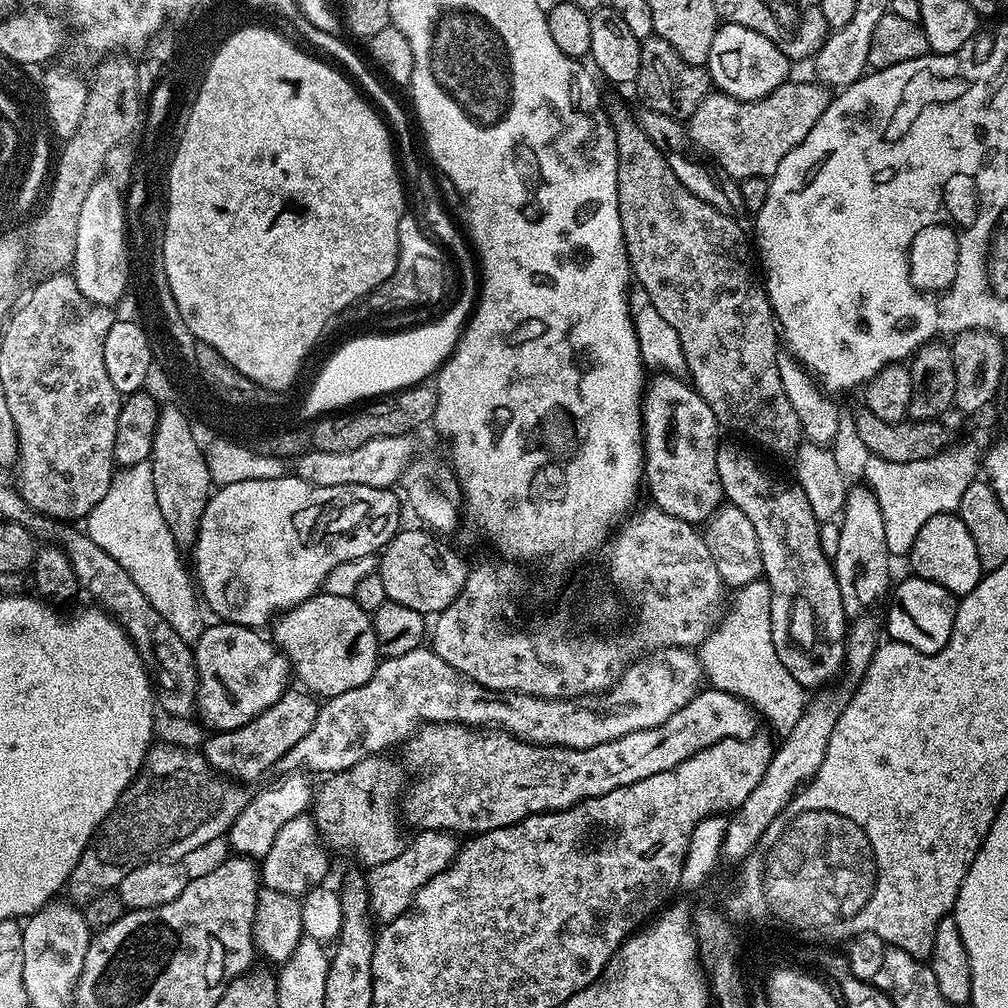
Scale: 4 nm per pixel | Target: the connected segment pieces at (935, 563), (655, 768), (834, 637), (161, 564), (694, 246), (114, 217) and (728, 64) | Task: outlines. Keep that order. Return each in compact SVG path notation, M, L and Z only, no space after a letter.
M951 512L938 513L918 530L910 551L911 558L911 571L915 575L926 578L930 582L938 582L938 586L942 586L957 598L962 598L970 590L974 590L982 575L978 552L975 550L974 540L966 528L966 523Z
M708 686L698 691L686 706L661 725L653 729L634 730L613 741L589 748L553 748L550 744L530 744L503 730L478 730L475 736L468 736L468 772L472 772L472 784L452 784L452 792L428 792L428 788L422 788L422 796L412 796L405 791L402 820L405 825L413 824L416 830L453 834L483 834L498 830L517 824L528 816L537 816L540 812L561 812L563 808L573 808L583 800L605 796L610 794L610 790L642 782L642 778L654 778L654 774L669 772L671 768L686 762L686 758L714 746L719 740L749 740L757 735L756 720L757 709L742 697Z
M728 442L720 443L716 448L716 465L718 466L720 485L724 491L724 500L734 505L738 510L742 510L742 514L746 514L746 518L750 518L750 523L754 525L754 534L758 534L758 550L762 554L762 566L764 567L762 576L768 582L770 594L772 595L770 598L770 630L773 632L774 649L777 651L779 661L786 666L786 669L794 676L795 681L800 682L804 689L819 689L821 686L827 685L824 684L827 680L834 679L838 674L841 675L844 667L844 645L846 642L846 617L842 606L842 594L838 590L838 582L836 581L835 572L832 571L832 561L829 553L824 553L824 548L820 545L821 525L811 509L810 502L807 501L806 494L803 493L796 482L783 484L782 481L775 480L766 469L760 468L759 462L754 457L740 452L738 445L728 444Z
M144 460L122 474L113 479L106 498L88 512L87 534L110 554L110 558L114 558L114 562L118 562L118 566L122 566L122 570L126 570L126 574L130 574L130 578L134 578L134 586L141 588L146 598L150 598L154 610L174 626L178 638L194 642L204 633L206 619L200 613L202 604L189 573L188 576L184 573L179 558L172 553L178 540L166 518L162 518L162 510L158 510L152 465Z
M616 108L610 112L612 130L616 135L616 149L618 150L618 162L616 163L616 177L618 178L618 214L622 222L622 234L624 235L624 245L628 255L628 267L631 275L648 291L647 303L652 304L654 310L662 316L670 326L677 331L680 339L680 350L685 356L685 366L690 383L695 388L696 393L703 398L706 406L714 410L717 422L725 429L733 428L736 432L741 432L744 436L749 436L756 444L761 444L764 448L769 448L772 452L795 453L802 443L802 433L798 414L794 414L794 406L790 406L790 398L786 398L786 390L782 390L782 378L780 377L780 362L778 351L776 352L776 340L778 344L778 325L772 312L772 304L768 301L767 291L762 287L761 281L756 280L752 273L752 260L748 257L750 252L750 240L744 237L744 232L740 229L738 219L731 215L719 212L714 206L707 205L701 199L690 194L689 190L683 188L681 182L675 177L674 170L668 165L666 156L660 152L658 146L646 136L646 132L639 126L637 117L624 108Z
M104 178L96 183L86 194L86 202L82 202L82 214L78 214L78 234L76 235L76 253L70 265L71 275L76 278L78 290L91 304L116 306L128 288L128 240L124 237L126 225L126 200L111 184L111 179Z
M724 22L717 27L714 42L710 42L706 67L713 85L719 91L733 96L735 100L760 100L778 90L778 86L789 79L790 61L782 50L778 50L778 46L774 46L774 42L770 42L770 38L746 26Z

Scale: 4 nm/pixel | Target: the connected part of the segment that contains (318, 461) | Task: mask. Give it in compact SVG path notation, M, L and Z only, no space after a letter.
M411 435L391 436L390 438L374 438L374 442L366 442L358 446L358 450L342 450L341 452L317 452L308 450L295 461L295 475L301 476L308 484L314 486L374 486L375 488L392 488L399 485L400 475L417 459L416 444Z

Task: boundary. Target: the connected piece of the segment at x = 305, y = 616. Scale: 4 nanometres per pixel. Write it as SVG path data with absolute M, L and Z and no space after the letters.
M327 590L321 591L306 602L295 604L294 607L287 609L275 624L274 643L292 665L295 679L297 681L300 679L310 691L317 692L320 698L346 694L346 690L354 690L354 686L362 686L362 682L370 682L372 669L382 659L371 615L366 610L362 610L351 596L335 596Z

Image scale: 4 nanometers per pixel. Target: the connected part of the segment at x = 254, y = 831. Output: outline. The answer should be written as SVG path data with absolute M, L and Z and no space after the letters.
M297 770L279 778L281 780L277 784L262 789L257 796L255 793L228 829L226 840L232 843L231 851L235 855L263 858L270 851L278 830L282 830L282 826L286 826L291 820L301 819L309 811L314 799L314 784L307 780L309 777L303 771Z

